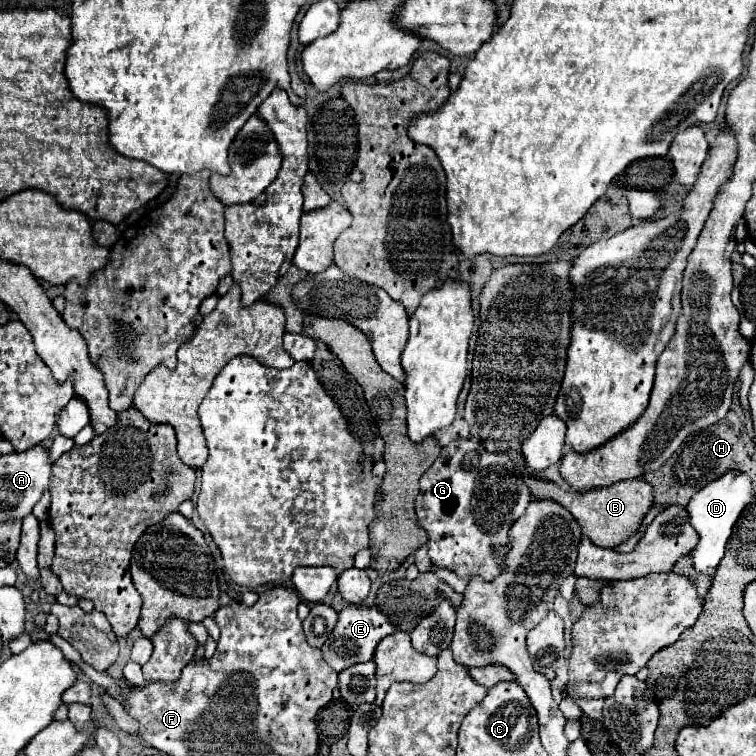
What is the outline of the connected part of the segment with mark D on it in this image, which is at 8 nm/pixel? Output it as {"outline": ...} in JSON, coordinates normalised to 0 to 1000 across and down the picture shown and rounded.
{"outline":[[[970,623],[970,626],[959,626],[956,631],[946,634],[943,639],[933,642],[914,657],[914,663],[909,668],[909,681],[911,681],[914,697],[925,708],[925,716],[922,716],[919,726],[911,731],[911,737],[914,737],[917,753],[922,758],[946,758],[946,753],[959,731],[959,721],[962,721],[962,713],[967,708],[972,689],[978,687],[985,668],[993,665],[993,660],[996,660],[996,647],[991,644],[991,639],[993,636],[985,626]]]}

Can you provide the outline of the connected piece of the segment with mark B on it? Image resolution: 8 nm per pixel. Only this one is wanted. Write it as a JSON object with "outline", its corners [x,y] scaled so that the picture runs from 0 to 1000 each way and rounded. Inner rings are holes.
{"outline":[[[687,599],[684,607],[681,607],[681,615],[687,618],[689,628],[692,628],[692,636],[694,642],[700,644],[700,652],[705,660],[731,660],[737,663],[739,668],[745,668],[758,684],[761,689],[766,692],[769,697],[769,705],[774,710],[779,710],[787,721],[792,724],[816,724],[819,718],[824,718],[848,692],[848,687],[853,684],[856,673],[861,671],[864,665],[864,649],[861,649],[861,642],[848,636],[848,634],[835,634],[835,636],[821,636],[821,639],[813,639],[813,642],[806,642],[806,644],[790,644],[790,647],[776,647],[776,649],[747,649],[742,647],[737,639],[731,636],[721,636],[721,634],[713,634],[708,628],[702,628],[697,623],[697,615],[694,615],[694,607],[692,602]]]}

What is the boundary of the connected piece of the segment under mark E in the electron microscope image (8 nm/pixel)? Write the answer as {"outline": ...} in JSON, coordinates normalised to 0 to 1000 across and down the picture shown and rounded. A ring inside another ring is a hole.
{"outline":[[[459,800],[456,806],[448,808],[448,821],[443,827],[443,832],[438,835],[435,845],[430,848],[430,853],[425,856],[427,872],[430,877],[443,885],[446,890],[470,880],[470,877],[480,877],[488,874],[493,869],[493,861],[499,856],[499,851],[517,840],[522,835],[522,829],[509,819],[509,813],[499,806],[499,803],[483,803],[483,800]]]}

